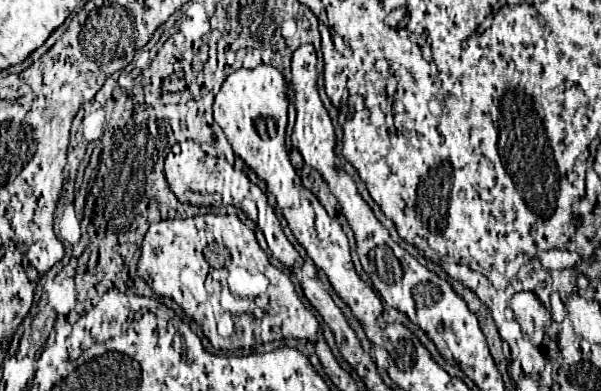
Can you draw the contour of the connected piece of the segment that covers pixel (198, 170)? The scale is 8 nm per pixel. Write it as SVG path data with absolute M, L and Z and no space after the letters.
M194 141L176 143L166 155L164 173L166 173L166 181L172 193L178 197L180 203L205 207L233 204L241 208L249 219L257 222L258 196L266 196L266 194L252 183L243 171L235 169L224 158L210 157L206 151L200 149L198 143Z

